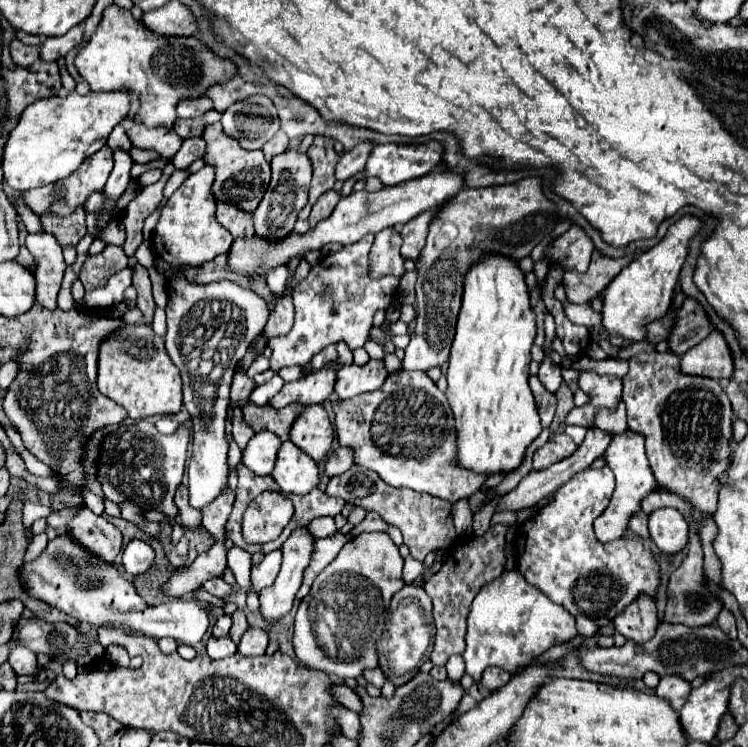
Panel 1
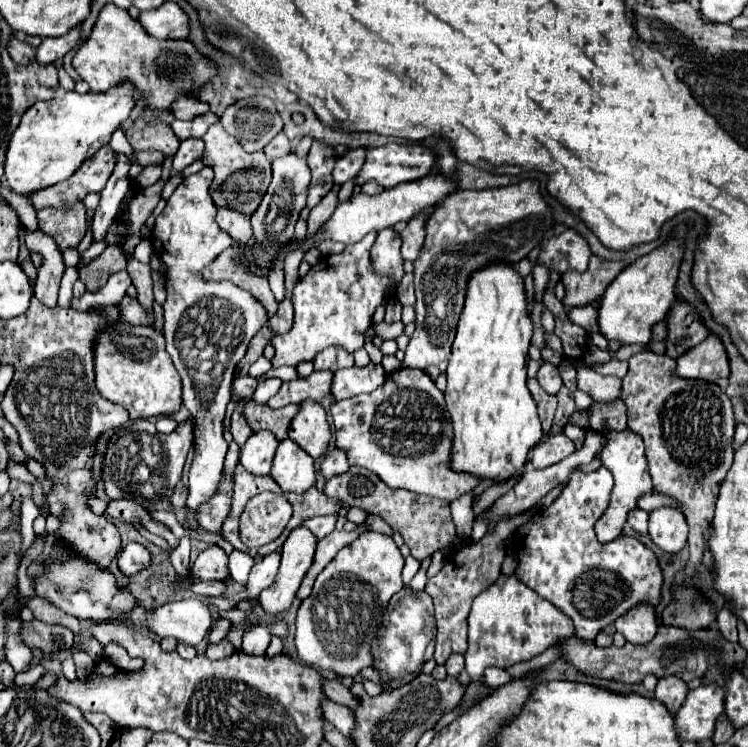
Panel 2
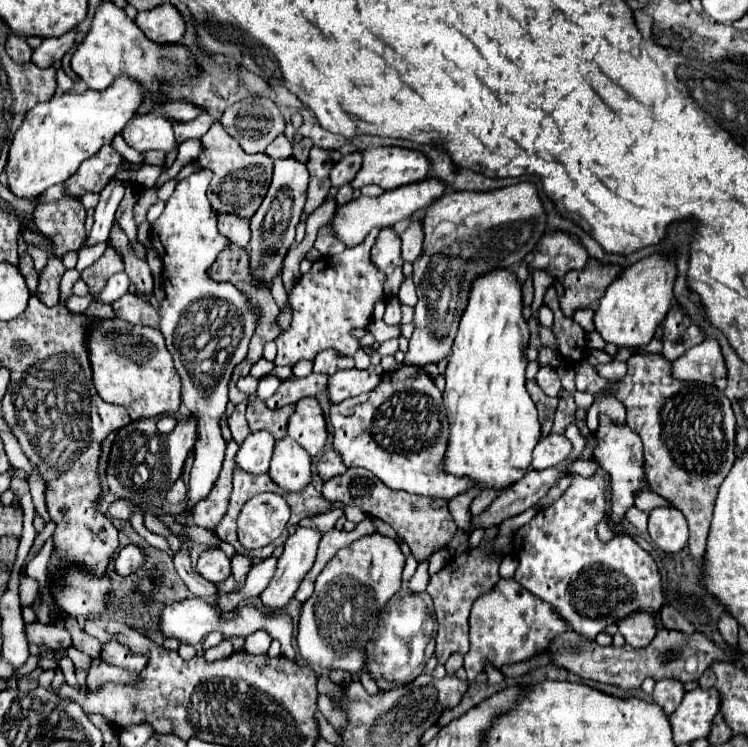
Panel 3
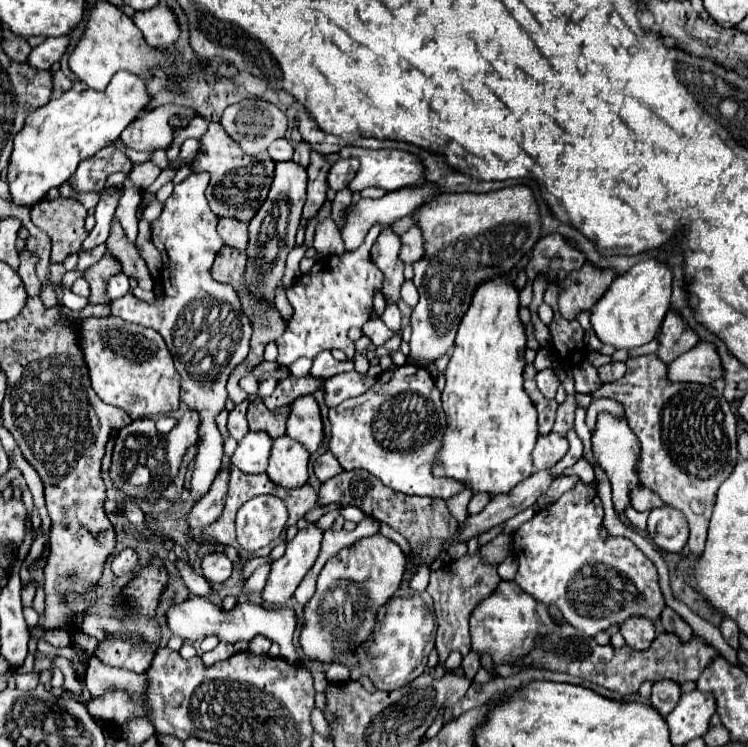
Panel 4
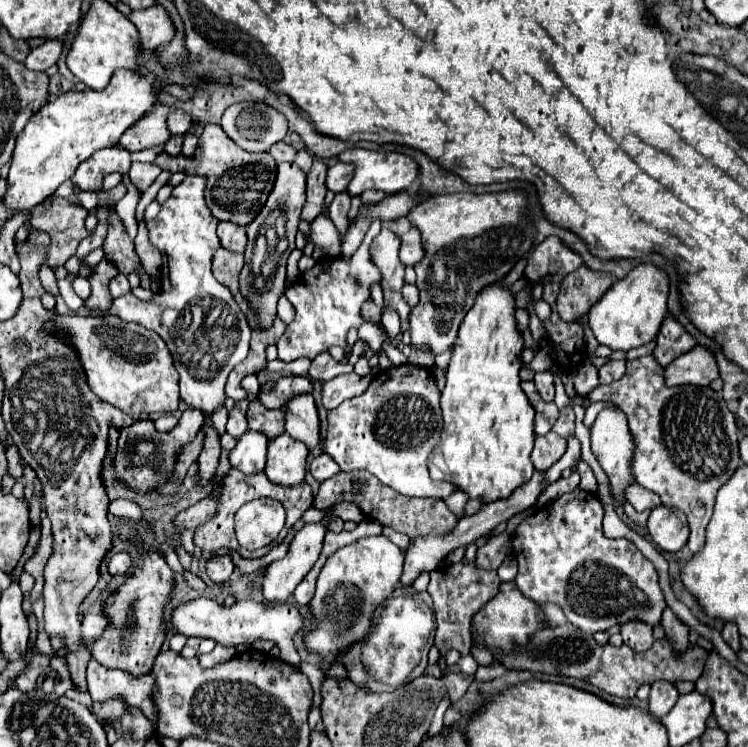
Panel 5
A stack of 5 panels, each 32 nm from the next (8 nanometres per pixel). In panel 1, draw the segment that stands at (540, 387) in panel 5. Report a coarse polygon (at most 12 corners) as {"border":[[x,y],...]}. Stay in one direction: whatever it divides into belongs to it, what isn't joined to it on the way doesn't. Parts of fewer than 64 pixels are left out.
{"border":[[544,358],[538,380],[548,392],[556,392],[562,384],[560,366]]}

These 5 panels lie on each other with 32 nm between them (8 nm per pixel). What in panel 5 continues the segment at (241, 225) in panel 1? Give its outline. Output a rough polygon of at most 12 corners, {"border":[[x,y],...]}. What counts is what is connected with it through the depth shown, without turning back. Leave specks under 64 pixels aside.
{"border":[[218,224],[222,248],[244,252],[246,228],[236,224]]}

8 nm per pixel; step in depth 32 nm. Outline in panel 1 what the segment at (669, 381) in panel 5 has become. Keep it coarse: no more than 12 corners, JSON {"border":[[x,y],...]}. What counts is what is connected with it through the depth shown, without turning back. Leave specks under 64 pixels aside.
{"border":[[720,332],[680,356],[688,376],[730,378],[732,354]]}

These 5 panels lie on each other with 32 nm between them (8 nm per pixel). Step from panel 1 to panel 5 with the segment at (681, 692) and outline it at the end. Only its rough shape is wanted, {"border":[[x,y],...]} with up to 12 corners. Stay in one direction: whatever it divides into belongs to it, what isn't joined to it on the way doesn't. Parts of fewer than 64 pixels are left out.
{"border":[[658,680],[650,686],[648,712],[662,718],[678,700],[672,682]]}

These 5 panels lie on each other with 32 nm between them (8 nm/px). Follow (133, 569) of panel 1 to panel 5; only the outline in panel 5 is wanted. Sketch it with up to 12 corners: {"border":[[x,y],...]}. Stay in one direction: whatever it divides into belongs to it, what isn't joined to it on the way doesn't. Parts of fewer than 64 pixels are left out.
{"border":[[126,552],[114,554],[108,560],[112,576],[124,576],[132,564]]}

